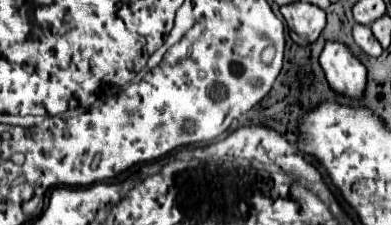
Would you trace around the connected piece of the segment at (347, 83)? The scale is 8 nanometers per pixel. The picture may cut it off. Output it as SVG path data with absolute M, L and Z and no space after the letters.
M327 41L319 63L325 71L325 77L337 93L347 97L361 97L367 83L367 69L363 63L349 51L347 45L339 41Z

